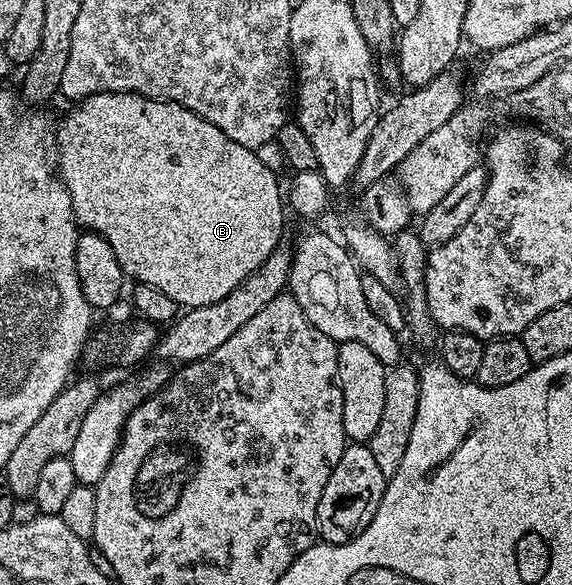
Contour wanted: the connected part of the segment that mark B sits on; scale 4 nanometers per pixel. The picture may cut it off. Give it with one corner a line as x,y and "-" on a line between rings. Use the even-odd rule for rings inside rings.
93,93
70,107
72,109
64,115
63,122
53,129
53,153
57,158
57,172
71,196
76,222
84,230
101,235
105,243
113,247
117,263
121,263
124,274
130,280
132,277
132,282
152,285
157,287
157,291
165,291
165,295
169,295
169,299
173,299
180,307
205,307
217,303
217,299
225,299
225,295
229,295
233,287
240,285
250,273
256,273
261,263
265,263
271,252
280,246
279,236
283,233
285,201
281,196
281,189
279,193
276,170
265,167
256,150
241,147
241,143
233,143
233,139
229,139
225,131
213,127
213,123
201,119
201,115
177,103
142,97
140,93

